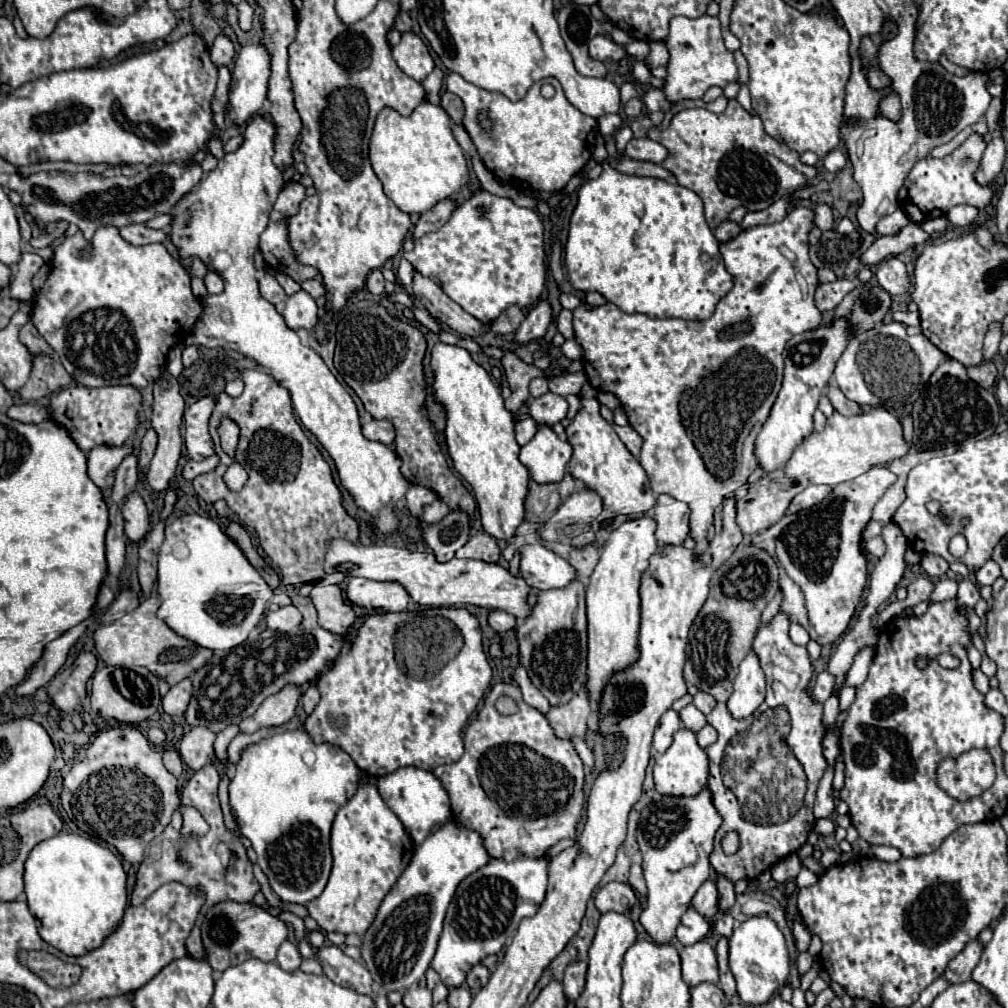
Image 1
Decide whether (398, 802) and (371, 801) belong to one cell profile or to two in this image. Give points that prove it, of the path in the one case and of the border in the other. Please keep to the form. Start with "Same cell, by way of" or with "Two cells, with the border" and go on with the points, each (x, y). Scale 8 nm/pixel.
Two cells, with the border (375, 782), (382, 799), (396, 813), (398, 819), (402, 821), (402, 825), (404, 825), (410, 837), (412, 837), (416, 847)

